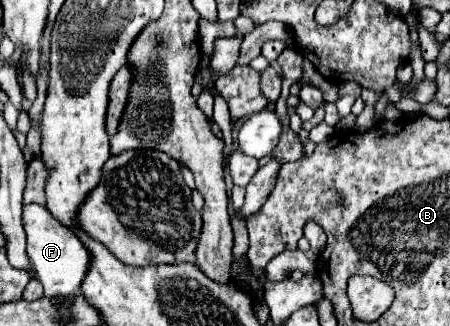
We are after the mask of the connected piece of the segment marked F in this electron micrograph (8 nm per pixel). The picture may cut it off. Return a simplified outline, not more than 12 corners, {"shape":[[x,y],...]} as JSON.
{"shape":[[23,208],[27,256],[45,296],[73,296],[91,266],[47,208]]}

